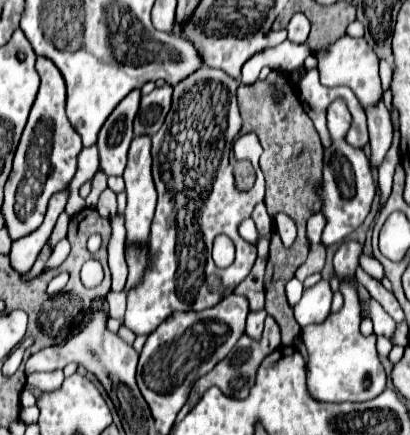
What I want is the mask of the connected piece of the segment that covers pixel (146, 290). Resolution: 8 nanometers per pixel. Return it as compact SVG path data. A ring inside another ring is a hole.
M207 66L205 70L197 70L183 82L175 84L173 108L167 114L167 122L151 137L152 176L157 186L159 200L157 200L157 210L154 212L151 236L149 236L149 266L145 270L143 282L137 288L129 290L127 294L125 326L133 334L151 334L157 328L157 324L161 324L173 310L205 310L215 306L235 290L235 286L251 272L255 264L255 258L257 258L255 246L245 242L239 236L237 228L243 220L251 216L251 210L259 202L263 202L265 178L263 174L257 174L257 182L249 192L237 192L235 188L229 154L231 154L235 134L241 128L241 116L239 116L237 98L235 98L237 84L239 82L229 78L223 70L215 70ZM217 234L227 234L237 248L235 264L231 264L225 270L217 270L215 262L211 260L211 242Z

